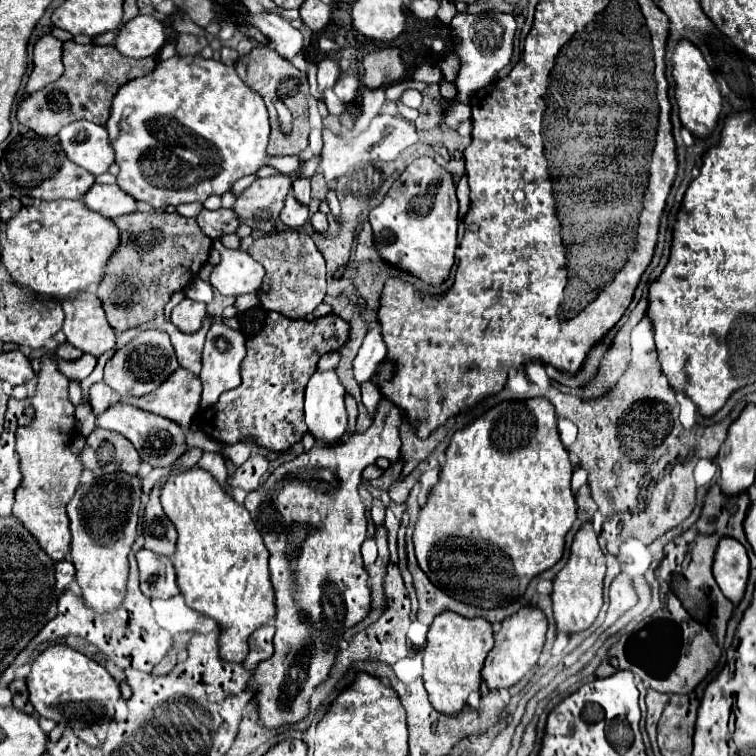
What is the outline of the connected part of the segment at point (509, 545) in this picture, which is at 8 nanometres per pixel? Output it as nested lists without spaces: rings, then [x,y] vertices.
[[[535,397],[535,399],[525,399],[525,401],[505,401],[505,403],[499,403],[497,407],[489,409],[485,415],[475,419],[471,425],[457,431],[451,439],[451,445],[447,447],[447,463],[441,469],[439,483],[431,489],[425,507],[419,511],[419,521],[417,521],[415,533],[413,533],[413,543],[415,543],[419,567],[429,577],[429,581],[433,581],[435,587],[439,587],[443,593],[447,593],[449,597],[453,597],[461,603],[477,605],[483,609],[511,605],[513,601],[517,601],[525,593],[525,589],[533,577],[551,569],[563,557],[565,535],[577,519],[577,503],[575,503],[575,495],[571,493],[571,473],[573,473],[573,465],[571,465],[569,453],[563,447],[559,433],[557,433],[555,409],[547,399]]]

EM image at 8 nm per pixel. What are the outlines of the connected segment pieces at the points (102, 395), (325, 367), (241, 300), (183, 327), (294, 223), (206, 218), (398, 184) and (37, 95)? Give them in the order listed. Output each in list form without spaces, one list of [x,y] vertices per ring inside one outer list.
[[[103,381],[94,383],[89,391],[89,403],[93,407],[95,417],[103,413],[111,405],[111,389]]]
[[[331,351],[331,353],[325,353],[319,363],[317,363],[317,371],[329,371],[333,367],[337,367],[339,363],[339,353],[337,351]]]
[[[243,295],[243,297],[237,297],[235,303],[233,303],[233,307],[237,309],[237,313],[243,313],[243,311],[255,307],[255,305],[259,305],[257,295]]]
[[[185,297],[179,305],[173,307],[171,323],[183,333],[195,333],[203,325],[205,315],[207,315],[205,303],[199,303],[199,301]]]
[[[289,195],[289,197],[285,199],[285,207],[283,207],[283,211],[281,211],[281,221],[283,221],[287,227],[293,227],[293,229],[303,227],[303,225],[309,221],[309,215],[311,215],[309,207],[303,205],[303,203],[299,203],[293,195]]]
[[[203,209],[197,215],[197,223],[203,229],[203,233],[211,239],[219,239],[227,233],[235,233],[237,227],[241,225],[233,209],[217,209],[217,211]]]
[[[431,157],[415,159],[391,185],[383,203],[369,213],[375,247],[387,263],[405,269],[421,281],[439,287],[453,267],[457,249],[457,197],[453,175]]]
[[[75,41],[63,43],[63,75],[43,87],[41,91],[35,91],[27,95],[19,109],[17,109],[17,121],[39,133],[41,137],[57,135],[59,129],[75,119],[87,119],[99,125],[105,125],[111,113],[111,101],[121,85],[125,85],[131,79],[143,77],[155,69],[155,59],[129,59],[119,55],[119,51],[113,45],[79,45]]]

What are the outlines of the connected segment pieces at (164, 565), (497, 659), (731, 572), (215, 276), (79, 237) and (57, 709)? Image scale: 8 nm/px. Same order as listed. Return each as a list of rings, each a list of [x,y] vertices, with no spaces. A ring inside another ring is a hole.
[[[141,549],[137,551],[137,563],[141,571],[141,591],[145,597],[171,599],[179,595],[175,569],[169,557]]]
[[[521,609],[519,613],[507,617],[501,623],[501,629],[495,633],[495,647],[489,651],[485,667],[483,667],[483,681],[491,691],[509,689],[519,683],[527,671],[537,663],[539,653],[545,643],[547,633],[547,619],[539,609]]]
[[[723,539],[719,543],[719,549],[715,551],[713,573],[723,595],[731,603],[739,605],[749,579],[749,557],[745,547],[739,541]]]
[[[223,245],[217,251],[221,253],[223,261],[215,265],[209,283],[223,295],[237,297],[243,293],[257,293],[265,277],[263,265],[247,251],[227,249]]]
[[[37,201],[7,221],[7,243],[1,249],[1,261],[15,283],[27,285],[37,293],[57,299],[69,297],[73,291],[95,289],[103,279],[103,269],[117,251],[121,233],[117,225],[87,209],[81,201]]]
[[[55,645],[45,649],[35,661],[27,677],[29,701],[41,717],[65,723],[71,729],[85,729],[113,719],[115,703],[121,697],[119,683],[107,673],[105,667],[87,655],[71,649],[69,645]]]

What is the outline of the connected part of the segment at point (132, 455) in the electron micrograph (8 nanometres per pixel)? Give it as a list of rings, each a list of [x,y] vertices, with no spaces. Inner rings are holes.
[[[95,427],[85,443],[85,449],[79,457],[83,467],[91,469],[97,477],[103,473],[127,473],[137,475],[141,457],[121,433]]]

